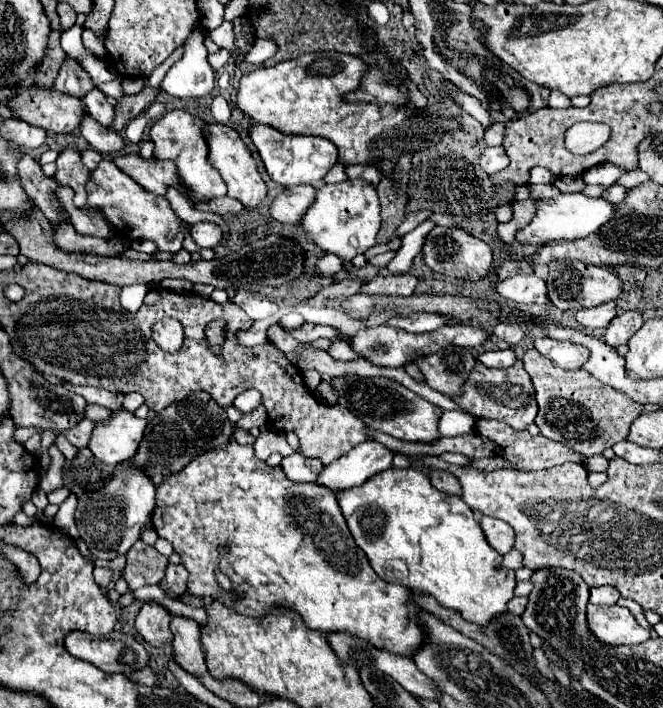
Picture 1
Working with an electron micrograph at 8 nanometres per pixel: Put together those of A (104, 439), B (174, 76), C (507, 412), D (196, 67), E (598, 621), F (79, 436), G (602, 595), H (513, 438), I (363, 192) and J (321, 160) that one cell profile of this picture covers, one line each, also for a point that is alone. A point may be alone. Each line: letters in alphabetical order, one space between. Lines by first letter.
A
B D
C
E
F
G
H
I
J

